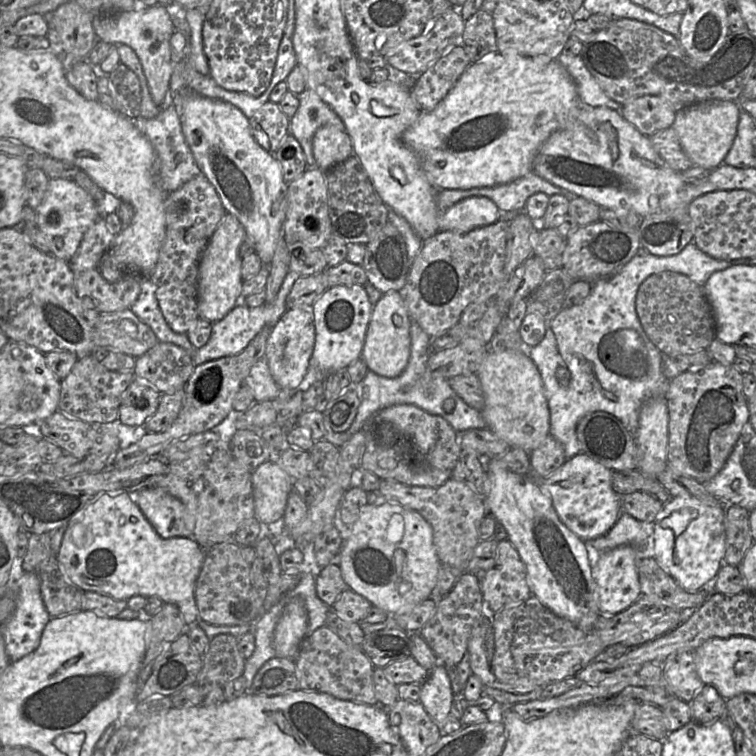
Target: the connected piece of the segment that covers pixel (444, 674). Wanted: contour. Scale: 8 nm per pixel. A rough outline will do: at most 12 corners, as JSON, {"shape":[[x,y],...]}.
{"shape":[[438,663],[421,684],[419,702],[442,726],[453,700],[447,667]]}

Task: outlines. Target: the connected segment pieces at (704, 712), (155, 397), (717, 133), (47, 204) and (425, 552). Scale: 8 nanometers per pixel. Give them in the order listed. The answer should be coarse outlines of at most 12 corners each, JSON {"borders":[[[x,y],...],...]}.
{"borders":[[[703,685],[689,703],[692,721],[711,723],[720,717],[725,699]],[[134,377],[122,397],[118,420],[143,426],[161,395]],[[738,101],[676,112],[671,127],[694,166],[713,170],[735,139]],[[49,179],[35,213],[49,253],[69,263],[102,207]],[[384,500],[342,526],[346,586],[389,615],[433,596],[417,511]]]}

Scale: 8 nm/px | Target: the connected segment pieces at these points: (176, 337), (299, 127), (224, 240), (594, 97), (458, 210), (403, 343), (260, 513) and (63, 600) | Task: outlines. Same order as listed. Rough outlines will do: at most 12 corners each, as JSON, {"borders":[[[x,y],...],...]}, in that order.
{"borders":[[[142,280],[130,310],[158,341],[182,347],[194,361],[196,348],[186,333],[170,328],[159,307],[156,286]],[[306,88],[289,121],[307,167],[316,168],[312,142],[325,125],[346,129],[339,116]],[[225,213],[202,252],[198,315],[241,301],[243,225]],[[579,55],[557,58],[572,78],[580,104],[621,113]],[[468,197],[439,218],[439,231],[468,232],[497,222],[487,197]],[[401,293],[373,307],[361,354],[394,378],[410,358],[411,319]],[[274,460],[252,472],[255,516],[283,518],[293,479]],[[49,532],[29,535],[22,561],[40,579],[51,617],[82,610],[84,590],[63,572]]]}

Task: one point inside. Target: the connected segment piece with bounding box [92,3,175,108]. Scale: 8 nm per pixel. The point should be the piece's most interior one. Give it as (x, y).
(147, 30)

